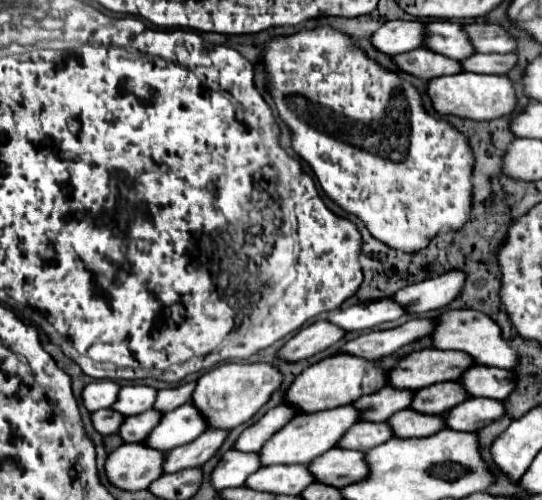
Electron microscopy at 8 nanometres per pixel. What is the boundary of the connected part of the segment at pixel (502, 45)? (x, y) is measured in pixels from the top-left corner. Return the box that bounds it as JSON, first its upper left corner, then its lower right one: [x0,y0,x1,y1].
[466,23,518,53]

